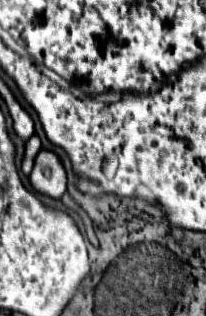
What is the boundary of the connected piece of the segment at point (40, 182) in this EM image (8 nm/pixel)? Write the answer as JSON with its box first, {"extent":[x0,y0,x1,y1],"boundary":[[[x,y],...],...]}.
{"extent":[29,149,67,199],"boundary":[[[41,149],[35,157],[35,167],[29,175],[29,181],[35,191],[39,191],[51,199],[61,199],[61,195],[65,193],[67,175],[65,175],[65,169],[63,169],[61,161],[57,159],[57,155]]]}

